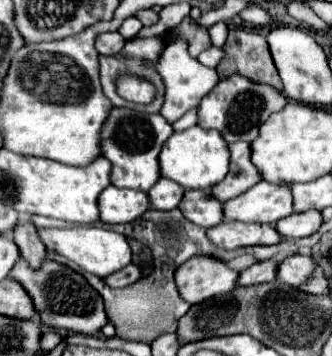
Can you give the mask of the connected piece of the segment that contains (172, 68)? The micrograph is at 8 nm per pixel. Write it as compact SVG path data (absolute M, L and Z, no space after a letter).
M176 39L176 43L170 43L164 49L164 53L160 55L160 61L156 63L156 69L166 83L166 99L164 99L160 115L168 123L176 123L186 111L190 111L192 107L198 107L200 99L204 95L208 95L212 91L212 87L220 81L220 77L216 75L214 69L204 67L198 59L188 55L188 43L184 43L184 39Z

